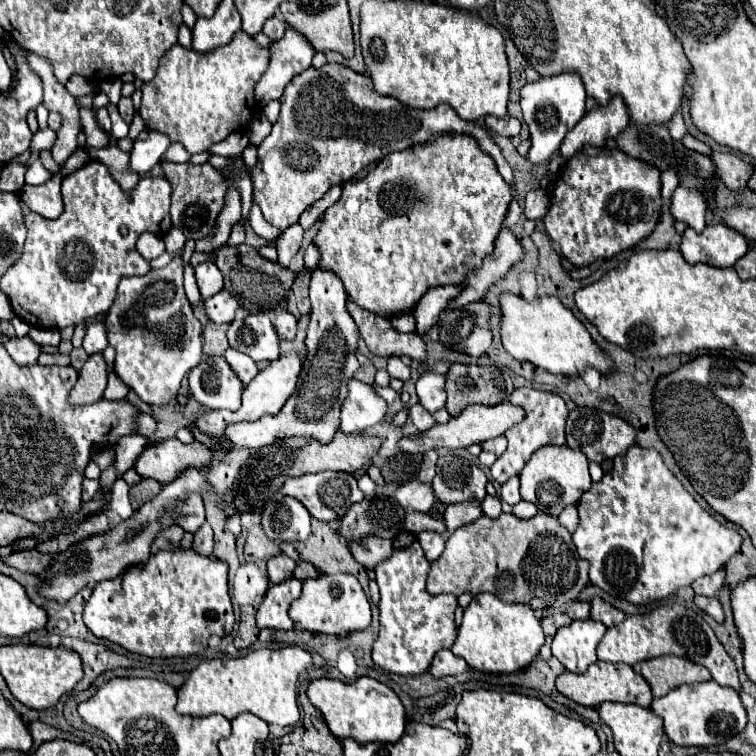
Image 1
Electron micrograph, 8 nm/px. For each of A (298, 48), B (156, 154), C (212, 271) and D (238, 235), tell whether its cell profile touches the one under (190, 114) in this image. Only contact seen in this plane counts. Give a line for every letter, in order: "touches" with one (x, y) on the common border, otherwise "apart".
A: touches (259, 78)
B: touches (159, 132)
C: apart
D: apart

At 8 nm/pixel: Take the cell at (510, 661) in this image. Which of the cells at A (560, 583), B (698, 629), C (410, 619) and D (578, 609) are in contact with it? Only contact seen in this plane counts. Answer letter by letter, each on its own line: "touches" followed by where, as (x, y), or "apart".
A: touches (506, 602)
B: apart
C: touches (455, 638)
D: apart

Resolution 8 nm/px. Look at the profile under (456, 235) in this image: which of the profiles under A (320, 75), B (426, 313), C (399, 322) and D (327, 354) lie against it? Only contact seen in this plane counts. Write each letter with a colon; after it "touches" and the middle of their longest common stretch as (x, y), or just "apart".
A: touches (451, 133)
B: touches (429, 289)
C: touches (400, 313)
D: touches (338, 277)

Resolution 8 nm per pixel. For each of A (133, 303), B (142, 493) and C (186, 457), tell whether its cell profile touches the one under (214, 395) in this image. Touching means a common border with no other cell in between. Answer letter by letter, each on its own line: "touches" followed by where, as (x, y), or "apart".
A: touches (195, 366)
B: apart
C: apart

